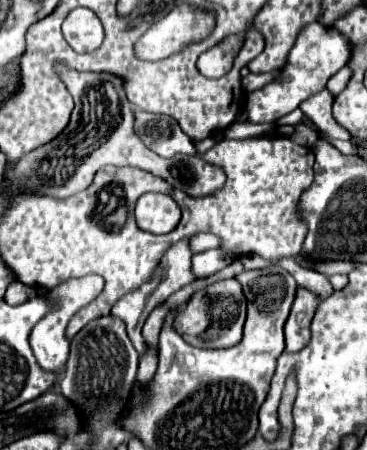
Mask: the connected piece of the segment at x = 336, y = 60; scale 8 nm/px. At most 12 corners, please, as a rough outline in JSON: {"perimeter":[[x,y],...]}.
{"perimeter":[[320,22],[304,26],[284,86],[248,96],[248,120],[290,114],[350,58],[350,44]]}

